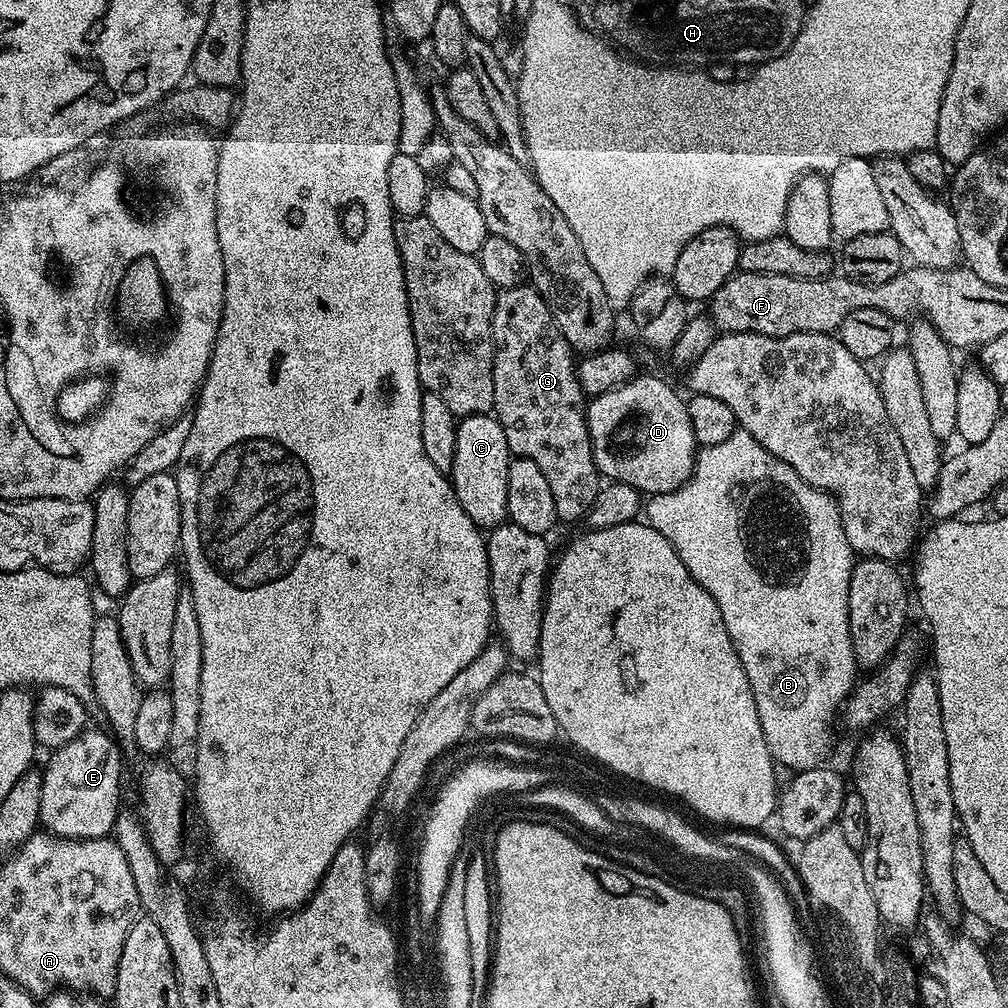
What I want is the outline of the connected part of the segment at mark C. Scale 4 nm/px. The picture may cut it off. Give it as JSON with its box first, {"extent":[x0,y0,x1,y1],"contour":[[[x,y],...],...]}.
{"extent":[452,415,510,530],"contour":[[[495,415],[463,417],[456,425],[452,488],[462,510],[481,530],[491,530],[509,519],[507,508],[507,470],[510,461],[506,434]]]}

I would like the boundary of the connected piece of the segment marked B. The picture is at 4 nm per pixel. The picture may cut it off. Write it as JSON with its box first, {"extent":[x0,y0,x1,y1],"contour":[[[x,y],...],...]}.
{"extent":[647,430,858,772],"contour":[[[743,430],[730,434],[718,446],[701,447],[692,477],[678,491],[652,496],[649,501],[647,523],[672,543],[694,582],[718,602],[728,632],[736,620],[772,620],[772,604],[776,604],[776,660],[744,667],[754,694],[758,722],[762,722],[762,734],[773,761],[781,769],[804,772],[807,768],[821,767],[832,752],[832,723],[835,720],[837,723],[838,709],[858,680],[848,625],[854,553],[850,542],[846,542],[836,501],[807,484],[786,462],[774,458]]]}

